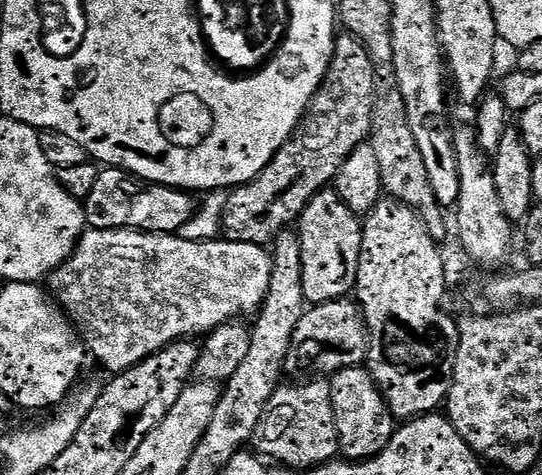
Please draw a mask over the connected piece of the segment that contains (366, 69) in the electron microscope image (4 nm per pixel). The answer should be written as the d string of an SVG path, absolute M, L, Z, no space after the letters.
M341 33L332 49L324 82L310 100L296 131L258 177L244 186L235 187L225 197L220 217L223 237L229 242L267 247L283 230L299 223L306 204L335 183L350 152L367 143L375 99L376 73L370 56L366 56L366 48L362 48L351 34Z

